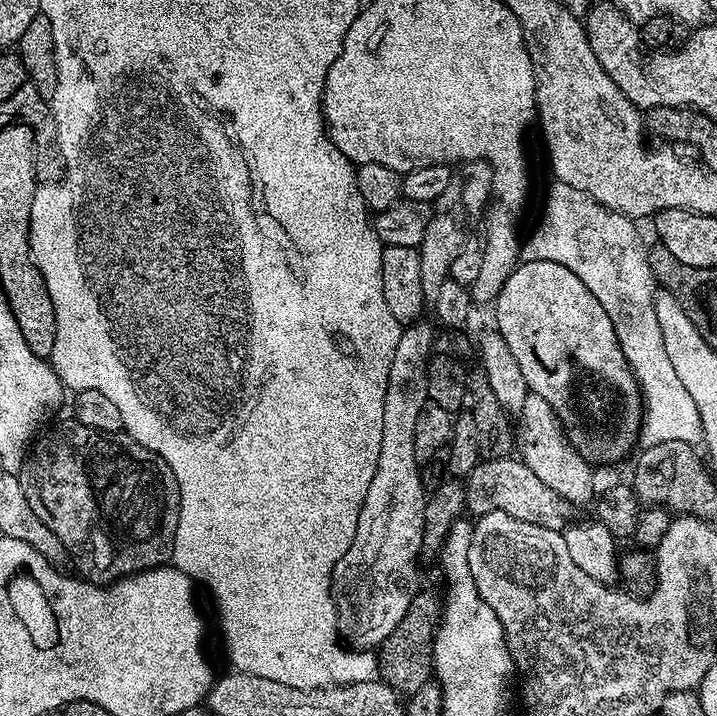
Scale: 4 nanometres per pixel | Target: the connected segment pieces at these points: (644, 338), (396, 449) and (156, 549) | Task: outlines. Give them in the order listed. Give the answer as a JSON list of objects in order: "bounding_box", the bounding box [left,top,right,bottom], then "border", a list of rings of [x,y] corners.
[{"bounding_box":[522,182,701,445],"border":[[[559,182],[553,183],[553,188],[548,192],[548,201],[544,204],[544,217],[540,220],[540,225],[532,232],[532,237],[525,239],[522,244],[522,256],[524,260],[545,260],[546,262],[558,262],[562,266],[566,266],[570,270],[574,270],[574,274],[578,274],[578,278],[582,278],[582,282],[586,286],[586,290],[590,290],[590,294],[594,294],[594,298],[598,298],[598,302],[602,302],[602,310],[606,310],[606,314],[610,316],[610,322],[614,322],[614,330],[618,334],[618,342],[622,354],[626,358],[629,368],[632,370],[633,376],[636,377],[636,383],[640,386],[640,395],[642,397],[642,440],[645,445],[661,444],[662,442],[686,442],[691,444],[701,439],[700,419],[698,418],[698,410],[694,406],[694,400],[690,398],[690,394],[686,394],[686,388],[682,386],[682,382],[678,382],[678,374],[674,374],[674,366],[670,366],[670,358],[666,358],[666,346],[662,346],[662,330],[658,330],[658,318],[654,315],[654,298],[653,294],[654,281],[652,279],[652,271],[648,265],[648,254],[646,244],[640,241],[640,232],[636,229],[637,221],[631,216],[623,216],[617,212],[610,211],[606,206],[602,206],[594,198],[590,198],[586,194],[582,194],[582,190],[574,190],[574,186],[566,186]]]},{"bounding_box":[332,322,434,650],"border":[[[413,322],[403,329],[398,338],[398,347],[394,349],[394,358],[390,362],[390,374],[386,377],[386,398],[382,402],[382,446],[378,454],[378,470],[374,470],[374,479],[370,481],[370,490],[366,490],[366,498],[362,502],[362,510],[358,514],[358,526],[352,539],[352,545],[346,550],[346,554],[340,556],[340,560],[332,571],[332,594],[336,597],[336,625],[340,631],[340,639],[347,647],[353,650],[376,650],[380,643],[387,638],[402,622],[406,615],[406,610],[410,610],[410,602],[417,599],[416,587],[420,584],[420,572],[416,569],[416,564],[420,560],[420,547],[422,546],[422,526],[424,525],[424,502],[426,499],[426,489],[424,487],[424,477],[422,475],[421,461],[416,458],[414,450],[414,426],[418,422],[418,414],[422,414],[428,407],[430,401],[426,390],[426,370],[428,360],[434,354],[432,348],[432,328],[425,322]]]},{"bounding_box":[19,422,180,586],"border":[[[69,422],[47,432],[31,445],[19,474],[20,485],[26,494],[26,502],[30,502],[30,510],[58,534],[58,542],[62,542],[70,564],[72,560],[77,568],[75,571],[90,584],[107,586],[125,576],[145,572],[147,568],[167,565],[172,558],[174,534],[178,530],[180,491],[164,459],[134,442],[134,438],[123,430],[99,432],[90,426]]]}]

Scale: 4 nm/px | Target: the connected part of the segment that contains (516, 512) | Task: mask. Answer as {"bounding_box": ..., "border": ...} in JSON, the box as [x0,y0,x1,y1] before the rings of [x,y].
{"bounding_box":[464,458,569,533],"border":[[[519,458],[507,460],[485,460],[474,466],[474,470],[466,477],[464,502],[467,511],[479,518],[487,512],[510,514],[510,518],[518,518],[522,522],[530,522],[534,526],[546,526],[550,530],[563,533],[569,523],[569,505],[560,499],[546,482],[542,482]]]}

